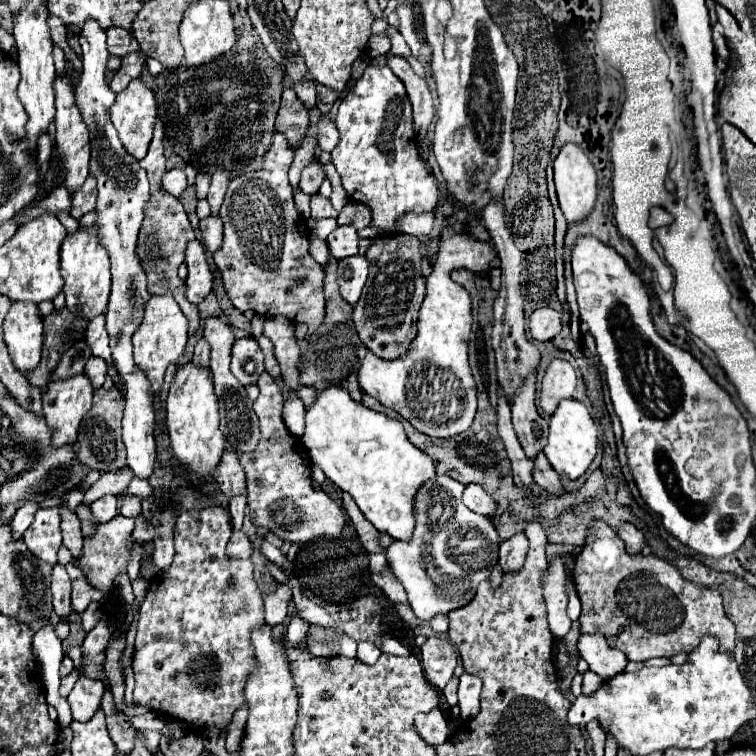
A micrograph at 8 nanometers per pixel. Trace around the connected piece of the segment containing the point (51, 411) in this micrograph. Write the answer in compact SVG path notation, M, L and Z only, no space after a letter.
M84 374L56 380L42 394L44 418L52 428L52 446L74 446L82 418L92 408L90 380Z

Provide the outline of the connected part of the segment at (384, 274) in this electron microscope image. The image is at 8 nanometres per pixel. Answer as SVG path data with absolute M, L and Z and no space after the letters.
M386 234L372 238L366 252L370 274L360 302L354 306L354 328L362 344L384 360L400 358L416 336L418 310L426 294L426 278L420 270L420 242L412 234Z

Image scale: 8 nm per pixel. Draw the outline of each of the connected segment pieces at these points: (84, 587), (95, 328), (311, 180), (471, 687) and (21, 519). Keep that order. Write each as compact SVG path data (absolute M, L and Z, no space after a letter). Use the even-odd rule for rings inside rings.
M72 562L66 564L66 570L72 580L72 610L74 612L80 614L90 603L101 601L104 593L86 582L82 570L76 564L72 564Z
M98 316L96 320L92 320L86 328L86 344L90 346L92 354L104 358L104 360L112 360L110 358L110 348L108 348L108 334L104 328L104 316Z
M318 158L310 160L310 164L302 170L302 176L300 176L300 190L304 194L316 194L320 184L324 180L324 170L322 170L322 164Z
M460 676L460 686L458 686L458 706L460 706L460 716L464 720L470 720L478 714L480 710L480 692L482 692L482 682L478 676Z
M24 502L16 510L16 514L12 518L12 536L14 538L20 538L26 532L26 528L32 524L32 518L34 518L36 510L38 510L38 502Z

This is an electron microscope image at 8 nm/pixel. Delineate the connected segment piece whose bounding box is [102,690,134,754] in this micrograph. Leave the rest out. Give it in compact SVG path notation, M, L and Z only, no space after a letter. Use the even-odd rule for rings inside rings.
M106 690L104 698L102 698L102 710L106 714L106 724L108 724L108 732L110 738L114 740L116 748L124 754L130 754L132 746L134 746L134 728L130 726L130 722L126 718L120 716L120 712L114 706L112 700L112 692Z

